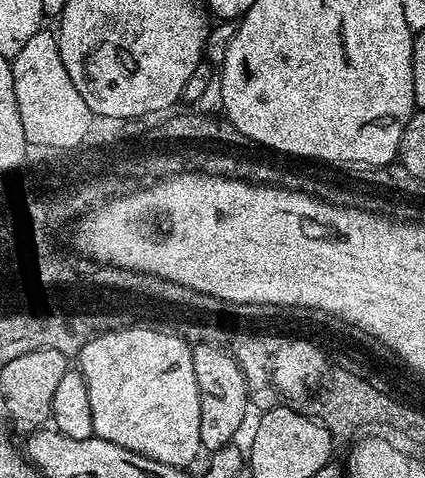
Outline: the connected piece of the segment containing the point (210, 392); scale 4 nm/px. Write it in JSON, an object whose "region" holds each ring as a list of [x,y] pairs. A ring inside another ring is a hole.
{"region":[[[206,342],[192,349],[191,366],[195,366],[195,386],[199,386],[199,438],[202,449],[212,454],[236,441],[245,411],[251,408],[249,391],[239,362],[224,347]]]}

